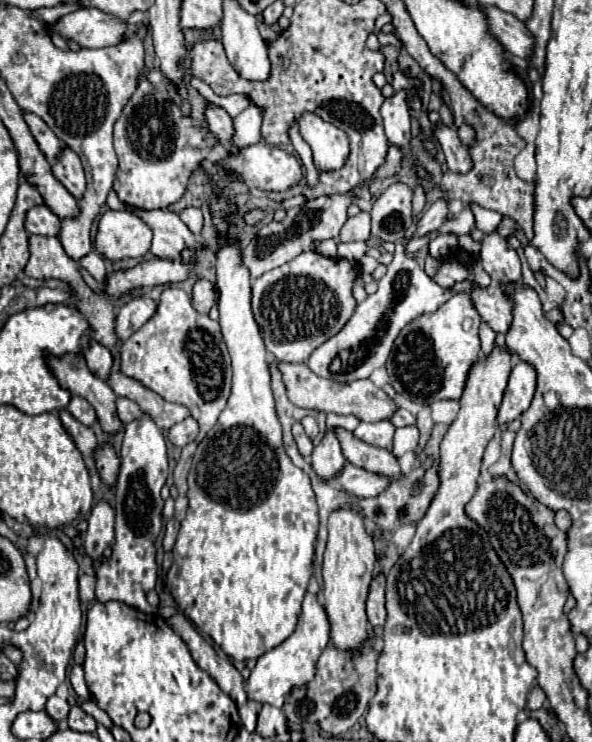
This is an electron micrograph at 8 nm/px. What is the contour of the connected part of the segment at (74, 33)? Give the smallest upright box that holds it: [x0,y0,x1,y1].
[46,9,126,47]

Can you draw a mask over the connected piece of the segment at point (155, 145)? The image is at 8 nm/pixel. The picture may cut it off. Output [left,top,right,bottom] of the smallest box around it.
[114,69,206,209]

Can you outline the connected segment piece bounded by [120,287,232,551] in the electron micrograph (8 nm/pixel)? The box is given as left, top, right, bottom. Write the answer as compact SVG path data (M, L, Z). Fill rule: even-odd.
M166 287L162 291L160 305L152 315L152 319L140 331L136 331L128 341L120 345L120 359L122 359L120 367L124 375L138 379L148 389L158 393L162 399L188 407L190 415L200 425L200 437L182 449L182 455L174 469L174 485L178 489L178 499L176 499L174 517L166 523L166 535L162 541L162 549L170 551L176 541L180 521L184 519L188 507L186 475L190 471L192 455L198 447L196 443L204 439L206 433L216 425L218 415L224 411L230 395L230 385L232 385L230 355L222 339L218 321L212 321L208 315L200 315L192 307L190 297L182 289Z

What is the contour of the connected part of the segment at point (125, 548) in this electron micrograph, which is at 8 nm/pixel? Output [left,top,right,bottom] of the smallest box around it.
[96,413,168,613]

